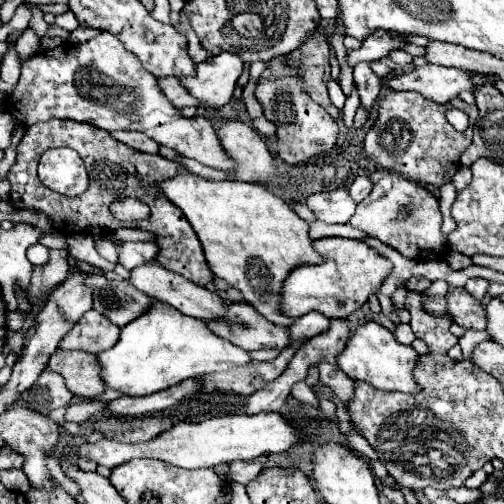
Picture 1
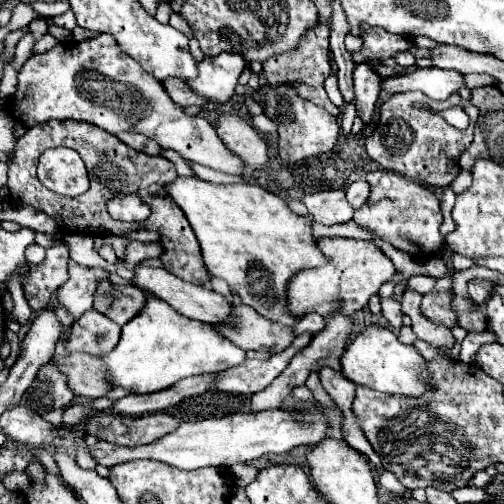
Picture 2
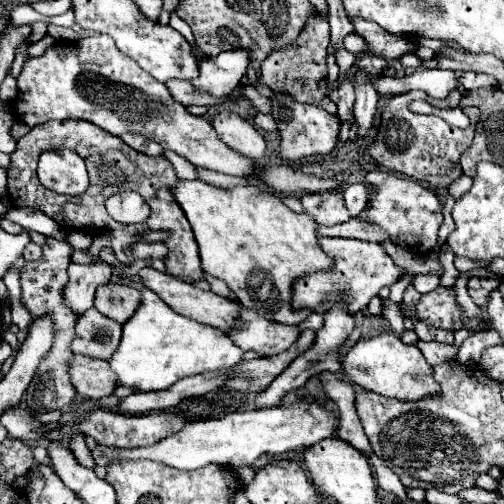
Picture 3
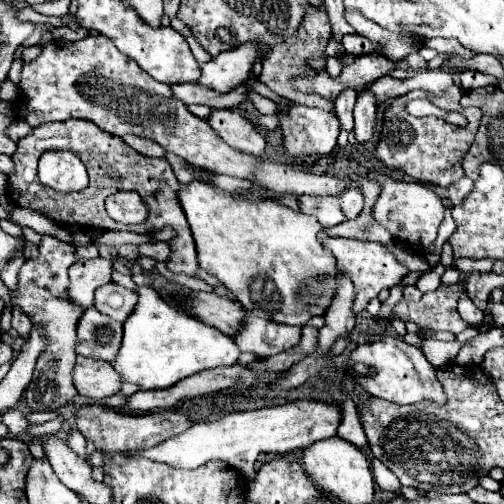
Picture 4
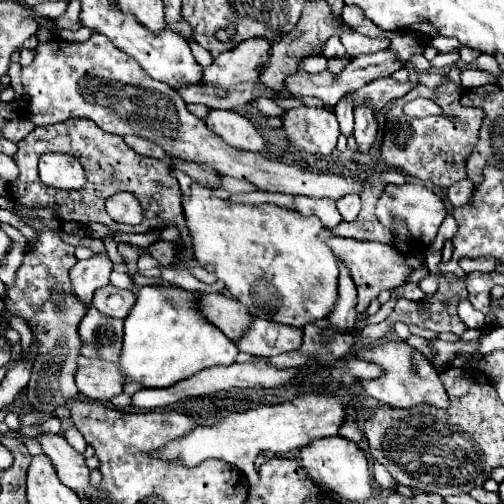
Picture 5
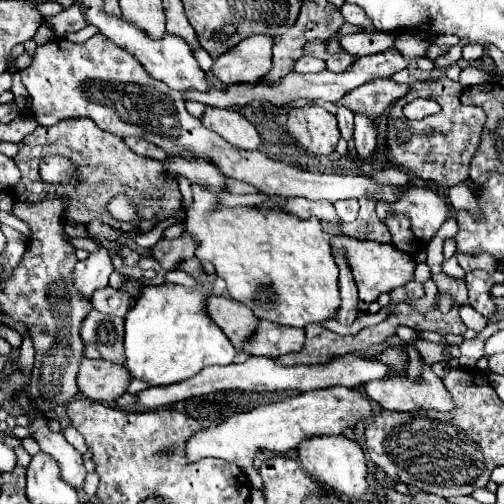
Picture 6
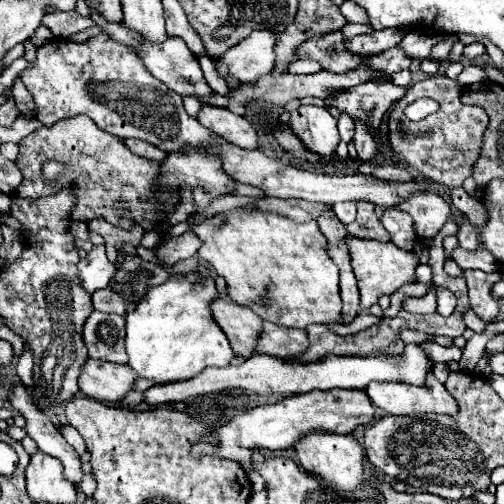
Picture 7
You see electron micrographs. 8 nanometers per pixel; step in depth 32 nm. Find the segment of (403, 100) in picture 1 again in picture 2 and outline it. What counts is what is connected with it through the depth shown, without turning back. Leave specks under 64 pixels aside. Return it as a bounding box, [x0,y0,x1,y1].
[366,92,478,188]

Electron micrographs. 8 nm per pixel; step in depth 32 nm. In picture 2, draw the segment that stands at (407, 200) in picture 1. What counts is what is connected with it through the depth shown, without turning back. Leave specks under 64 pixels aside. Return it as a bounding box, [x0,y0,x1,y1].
[354,170,444,256]

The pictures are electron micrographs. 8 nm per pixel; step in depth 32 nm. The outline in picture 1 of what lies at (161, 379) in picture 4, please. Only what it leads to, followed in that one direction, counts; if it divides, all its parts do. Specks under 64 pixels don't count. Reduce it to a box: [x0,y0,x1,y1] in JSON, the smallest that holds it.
[98,300,250,396]

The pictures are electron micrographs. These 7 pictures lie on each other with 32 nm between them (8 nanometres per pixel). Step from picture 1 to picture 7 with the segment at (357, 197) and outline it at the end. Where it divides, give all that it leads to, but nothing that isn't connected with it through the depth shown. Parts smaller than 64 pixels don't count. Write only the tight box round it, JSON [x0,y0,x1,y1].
[332,202,356,226]

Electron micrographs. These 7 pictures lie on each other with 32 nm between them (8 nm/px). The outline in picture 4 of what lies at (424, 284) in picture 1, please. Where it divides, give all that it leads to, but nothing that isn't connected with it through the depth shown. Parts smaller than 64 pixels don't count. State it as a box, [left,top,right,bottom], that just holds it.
[416,266,445,294]

